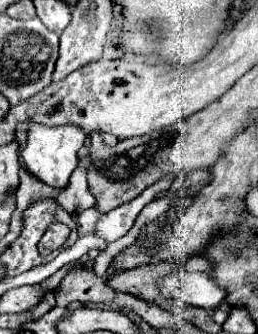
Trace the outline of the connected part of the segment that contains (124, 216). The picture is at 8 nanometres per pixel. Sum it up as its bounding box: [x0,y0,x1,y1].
[97,175,175,241]

